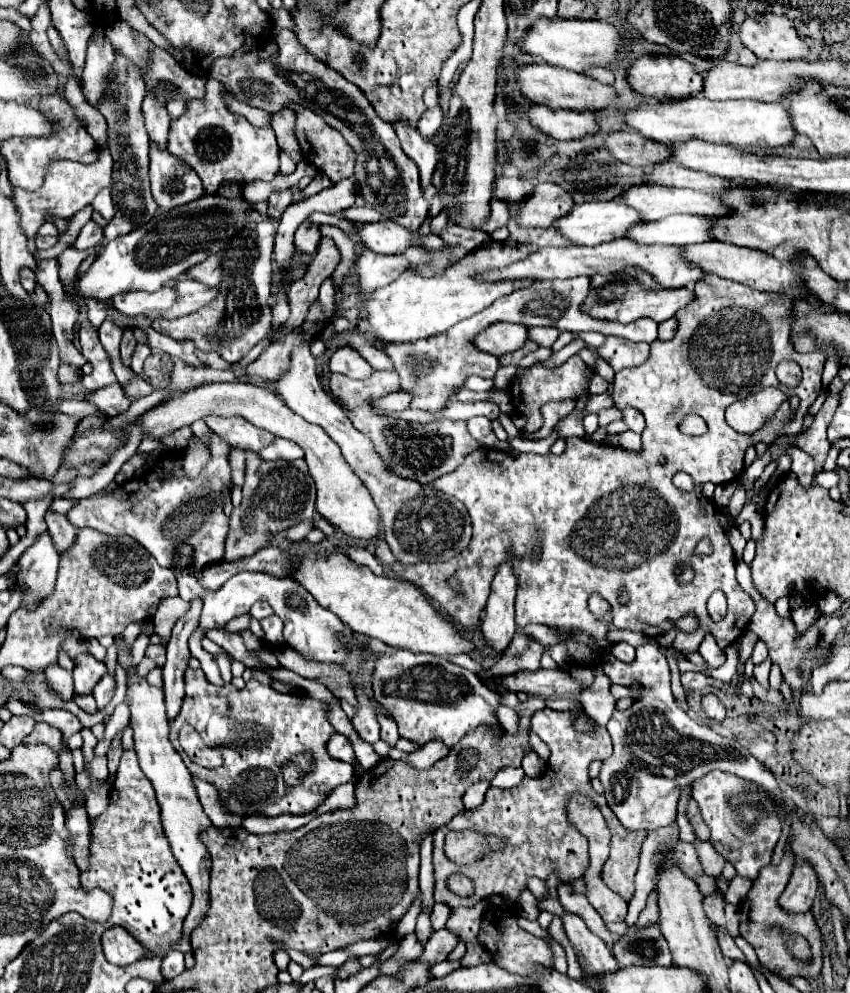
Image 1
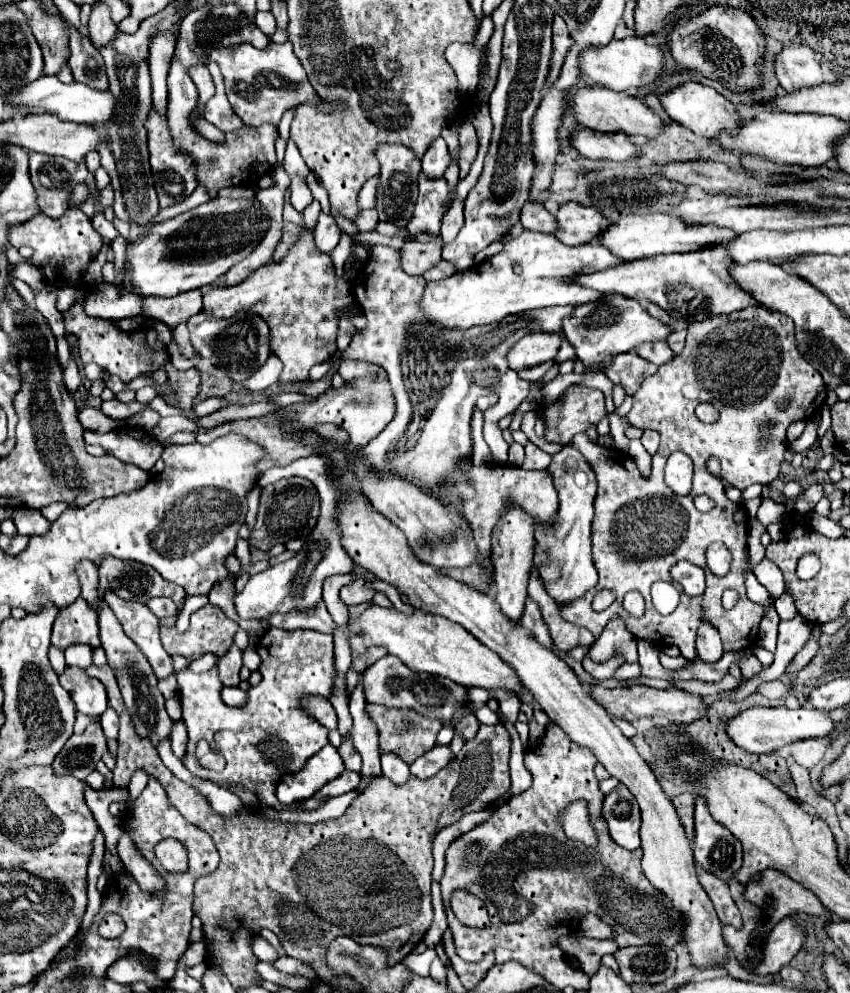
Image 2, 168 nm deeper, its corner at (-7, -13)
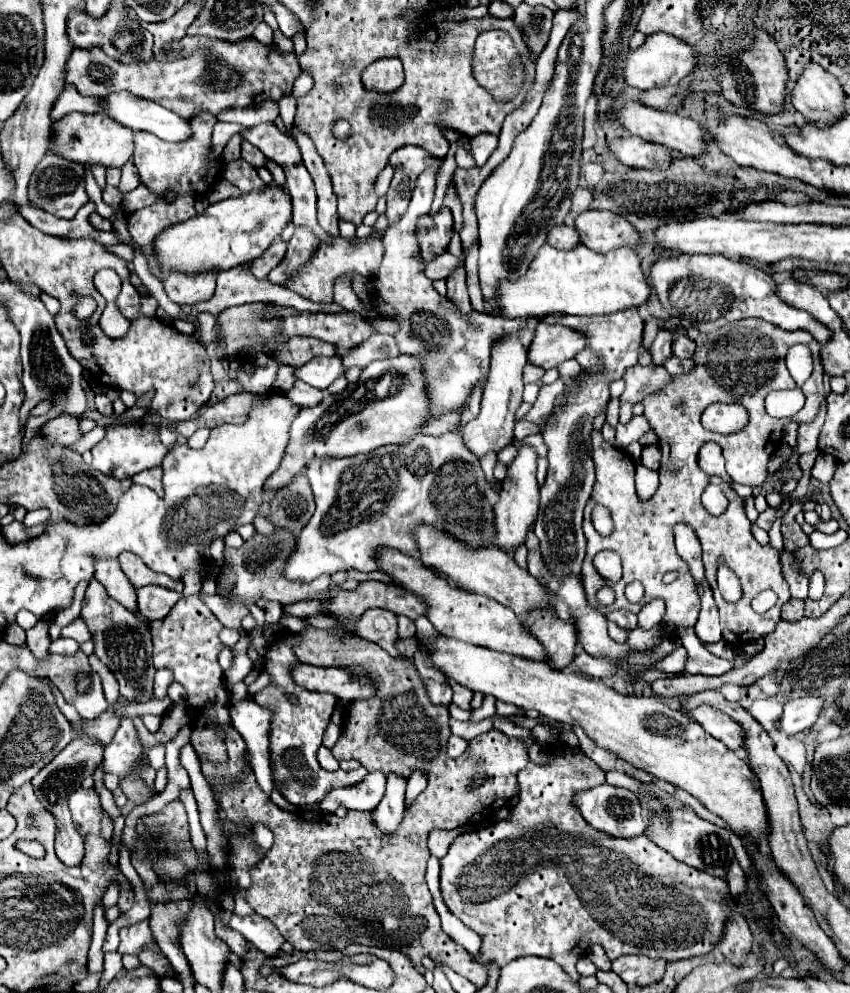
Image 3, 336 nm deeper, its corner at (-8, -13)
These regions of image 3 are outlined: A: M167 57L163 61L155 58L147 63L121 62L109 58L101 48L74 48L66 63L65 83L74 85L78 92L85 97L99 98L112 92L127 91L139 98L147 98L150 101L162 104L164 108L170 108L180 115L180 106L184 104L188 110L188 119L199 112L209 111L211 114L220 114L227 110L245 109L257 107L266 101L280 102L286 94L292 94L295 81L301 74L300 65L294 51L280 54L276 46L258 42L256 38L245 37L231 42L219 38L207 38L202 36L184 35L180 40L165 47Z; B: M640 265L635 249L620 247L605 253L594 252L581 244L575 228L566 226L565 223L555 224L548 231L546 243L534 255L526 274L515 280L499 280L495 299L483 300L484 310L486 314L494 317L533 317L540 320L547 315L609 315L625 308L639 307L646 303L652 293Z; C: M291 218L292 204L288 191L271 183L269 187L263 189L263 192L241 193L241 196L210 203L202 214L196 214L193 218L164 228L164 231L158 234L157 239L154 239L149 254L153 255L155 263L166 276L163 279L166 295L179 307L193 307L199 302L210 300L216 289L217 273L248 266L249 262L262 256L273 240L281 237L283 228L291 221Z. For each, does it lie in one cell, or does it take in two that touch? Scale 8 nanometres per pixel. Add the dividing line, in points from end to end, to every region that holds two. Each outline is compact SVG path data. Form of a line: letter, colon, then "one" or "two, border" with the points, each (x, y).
A: one
B: two, border (546, 243), (549, 242), (559, 249), (566, 249), (580, 243)
C: two, border (216, 273), (214, 271), (206, 271), (187, 274), (171, 271), (166, 276)

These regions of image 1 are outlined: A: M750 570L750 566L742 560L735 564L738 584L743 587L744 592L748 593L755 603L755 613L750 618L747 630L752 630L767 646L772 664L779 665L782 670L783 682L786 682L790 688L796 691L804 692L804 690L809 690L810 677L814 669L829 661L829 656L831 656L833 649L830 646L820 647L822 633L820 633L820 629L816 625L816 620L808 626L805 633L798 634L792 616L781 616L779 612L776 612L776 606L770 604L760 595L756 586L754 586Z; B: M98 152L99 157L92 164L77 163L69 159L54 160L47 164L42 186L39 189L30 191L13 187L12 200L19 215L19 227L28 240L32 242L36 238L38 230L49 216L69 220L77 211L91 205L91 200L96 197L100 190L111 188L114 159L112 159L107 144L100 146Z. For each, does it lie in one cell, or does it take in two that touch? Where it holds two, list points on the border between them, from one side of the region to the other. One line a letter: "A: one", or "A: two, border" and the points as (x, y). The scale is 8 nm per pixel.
A: one
B: one

